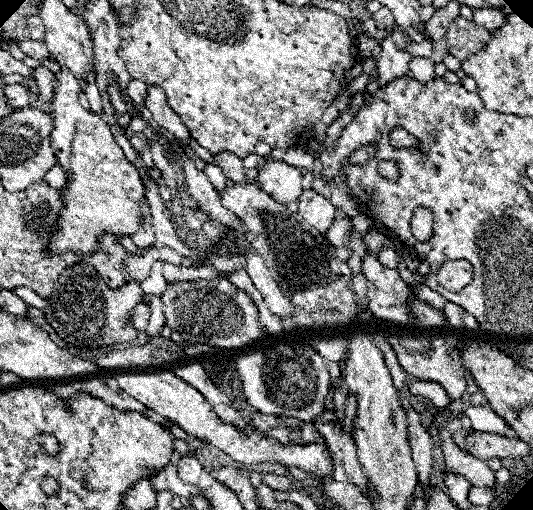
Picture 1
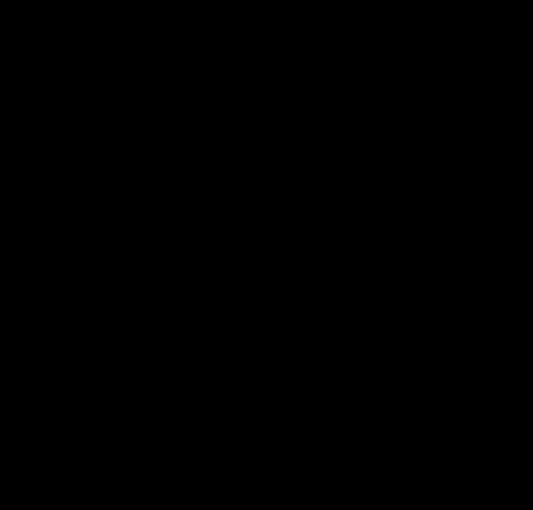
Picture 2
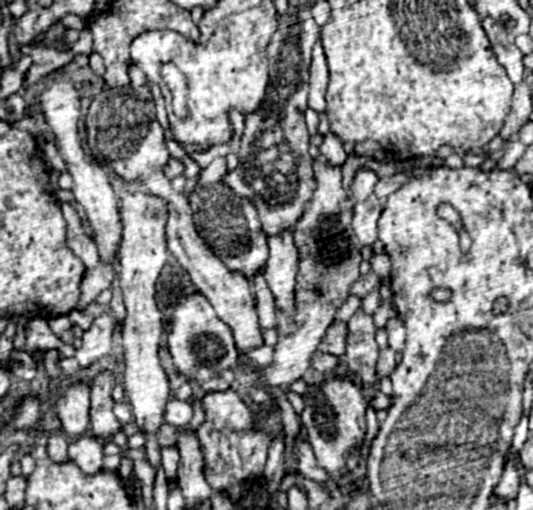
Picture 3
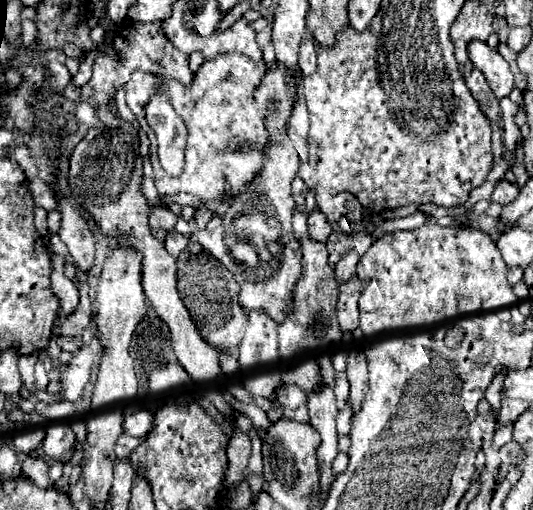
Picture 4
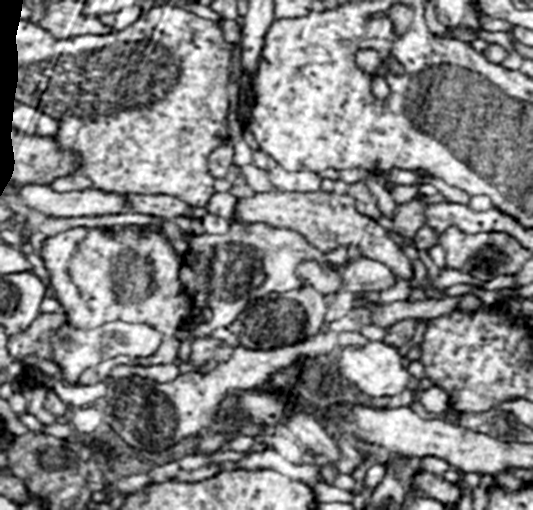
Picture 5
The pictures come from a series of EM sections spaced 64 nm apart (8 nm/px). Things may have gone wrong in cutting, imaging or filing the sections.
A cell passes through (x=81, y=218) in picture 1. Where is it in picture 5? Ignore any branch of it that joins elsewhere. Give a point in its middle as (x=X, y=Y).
(x=101, y=275)

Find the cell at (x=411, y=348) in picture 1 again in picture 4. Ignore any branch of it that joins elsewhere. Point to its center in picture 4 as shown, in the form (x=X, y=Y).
(x=291, y=451)

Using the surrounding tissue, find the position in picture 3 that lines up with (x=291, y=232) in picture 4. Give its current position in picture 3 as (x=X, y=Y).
(x=305, y=165)

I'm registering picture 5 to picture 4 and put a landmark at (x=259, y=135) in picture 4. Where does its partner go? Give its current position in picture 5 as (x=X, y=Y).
(x=123, y=251)

